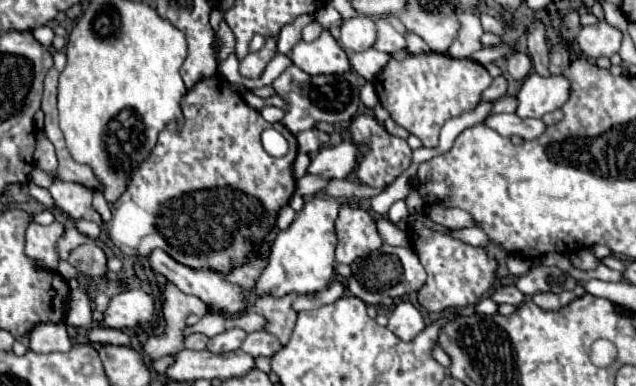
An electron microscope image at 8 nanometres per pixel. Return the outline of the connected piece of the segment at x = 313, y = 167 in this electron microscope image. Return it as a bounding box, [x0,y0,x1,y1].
[308,141,358,179]

